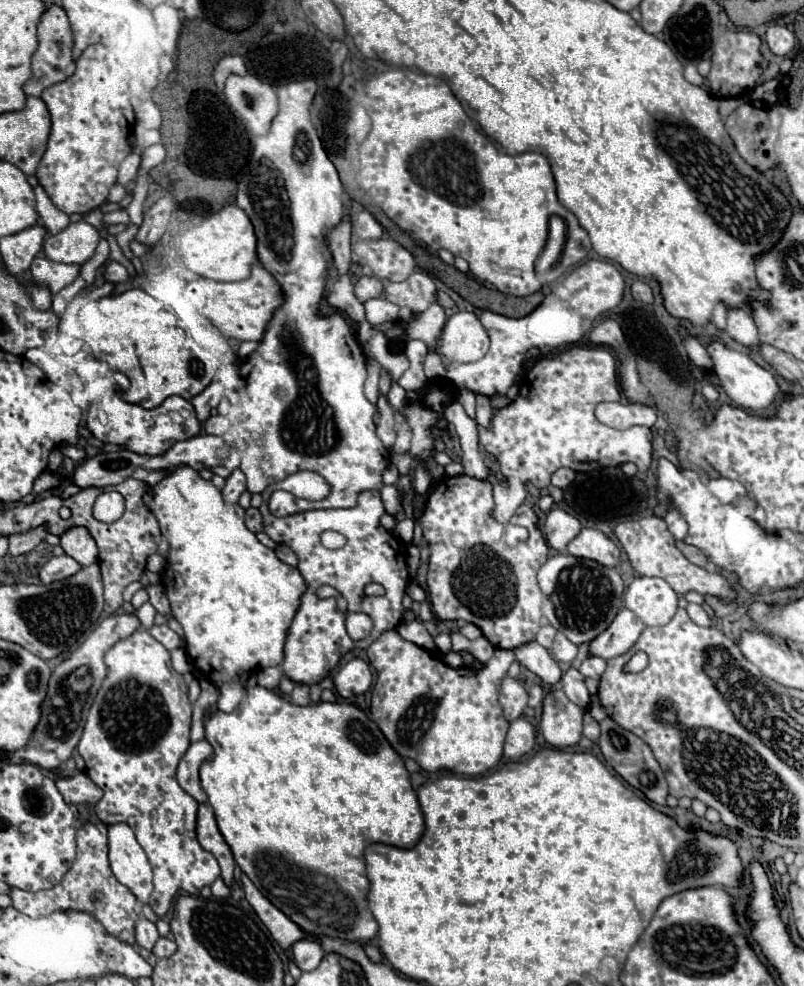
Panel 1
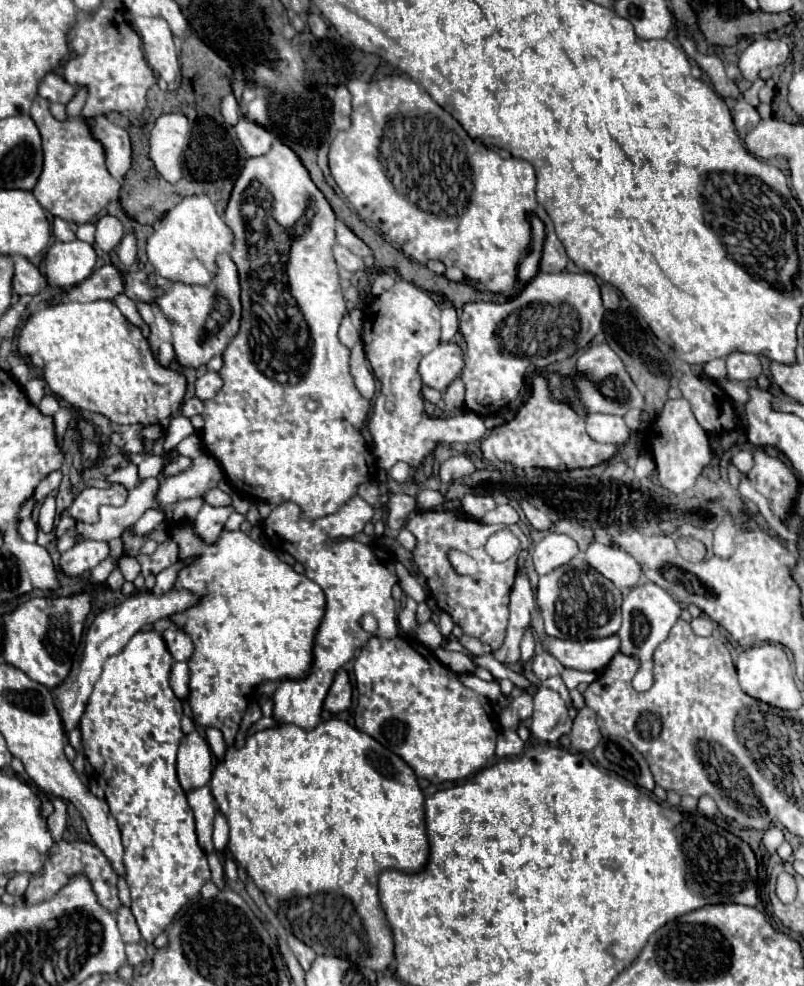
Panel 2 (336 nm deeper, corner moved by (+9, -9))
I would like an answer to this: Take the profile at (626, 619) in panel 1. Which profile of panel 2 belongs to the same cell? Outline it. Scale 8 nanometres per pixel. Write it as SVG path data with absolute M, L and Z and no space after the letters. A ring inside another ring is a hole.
M608 636L602 640L562 640L562 638L542 638L542 648L552 654L564 668L582 670L582 672L598 672L604 668L614 654L618 652L618 636Z

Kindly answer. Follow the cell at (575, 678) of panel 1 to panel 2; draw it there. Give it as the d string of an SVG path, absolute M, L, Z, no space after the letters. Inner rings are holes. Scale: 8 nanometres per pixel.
M564 670L562 672L562 680L564 680L566 688L572 690L578 684L590 684L590 682L594 682L596 674L594 672L580 672L580 670Z

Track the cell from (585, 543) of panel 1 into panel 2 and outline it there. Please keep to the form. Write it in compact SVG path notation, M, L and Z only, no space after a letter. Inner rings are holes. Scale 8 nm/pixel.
M592 542L588 546L588 550L584 552L584 558L602 576L612 580L618 590L634 588L642 578L642 570L640 570L638 562L630 554L620 552L612 546Z

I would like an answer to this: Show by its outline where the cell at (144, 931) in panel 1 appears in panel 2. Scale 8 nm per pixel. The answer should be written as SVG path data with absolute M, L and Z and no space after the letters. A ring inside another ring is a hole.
M120 906L116 912L116 922L118 922L118 930L124 942L140 942L140 930L136 926L136 920L130 912L130 908Z

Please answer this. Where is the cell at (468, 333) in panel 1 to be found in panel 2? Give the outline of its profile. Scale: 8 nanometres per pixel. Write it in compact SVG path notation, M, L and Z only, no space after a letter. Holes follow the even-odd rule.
M440 344L420 360L418 374L424 386L444 392L464 368L462 350L456 344Z

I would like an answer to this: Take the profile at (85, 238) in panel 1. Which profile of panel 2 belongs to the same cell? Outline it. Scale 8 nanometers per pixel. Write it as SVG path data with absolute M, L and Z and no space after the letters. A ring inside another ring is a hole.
M82 240L56 242L46 256L46 280L60 290L70 290L82 284L94 270L96 252Z

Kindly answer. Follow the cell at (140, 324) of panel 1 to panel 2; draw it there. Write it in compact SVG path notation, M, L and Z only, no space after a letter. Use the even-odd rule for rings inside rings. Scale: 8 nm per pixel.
M110 300L58 302L32 312L20 328L18 354L42 370L54 396L72 408L100 412L116 424L154 424L172 418L184 400L186 378L162 368L140 328L122 316Z

